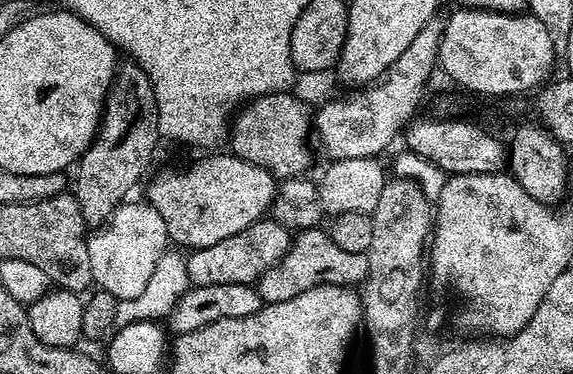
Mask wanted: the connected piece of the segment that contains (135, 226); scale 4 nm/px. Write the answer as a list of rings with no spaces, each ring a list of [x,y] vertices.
[[[150,203],[119,205],[108,223],[89,237],[88,256],[92,258],[94,284],[114,296],[115,301],[136,298],[144,293],[156,264],[168,252],[166,244],[170,243],[168,226]]]

